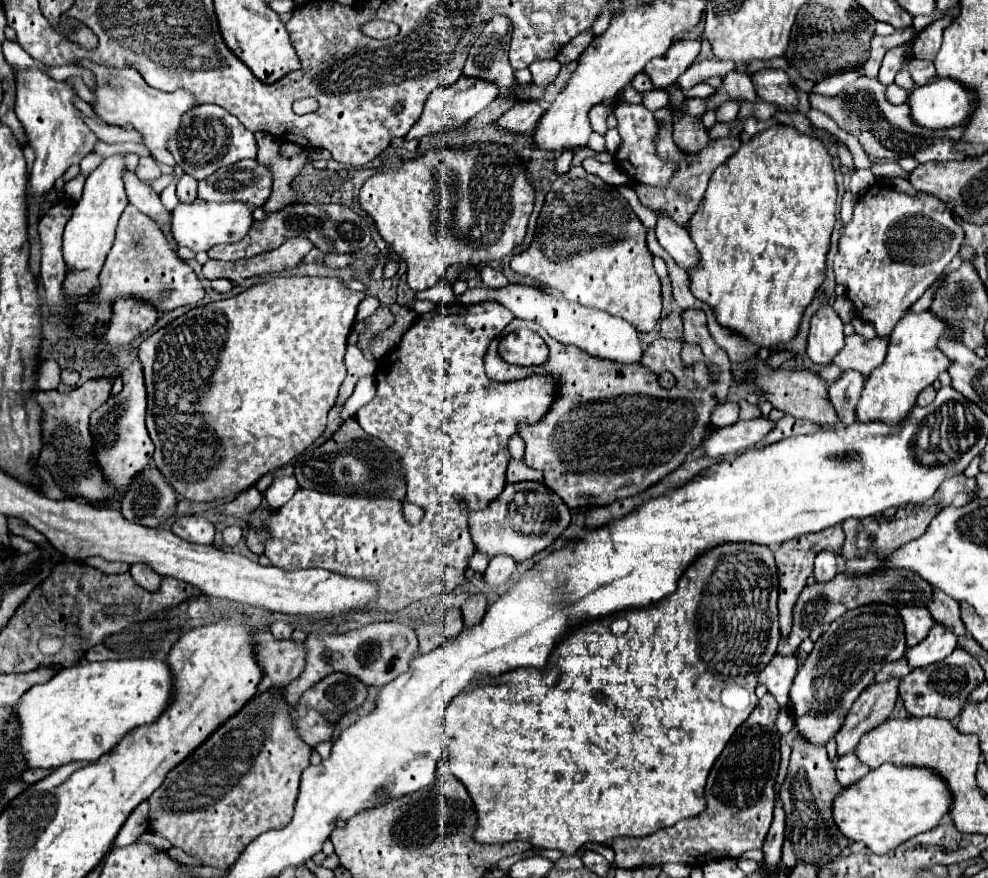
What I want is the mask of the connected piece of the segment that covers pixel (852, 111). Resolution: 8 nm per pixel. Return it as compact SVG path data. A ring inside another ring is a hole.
M866 77L866 87L862 87L862 103L846 103L846 107L840 107L840 99L810 93L810 107L832 117L840 129L852 135L856 133L856 139L860 141L864 151L878 159L914 157L918 163L926 163L926 161L962 161L968 157L966 153L954 151L954 145L964 137L964 125L936 131L920 127L912 121L910 107L906 103L902 105L888 103L884 99L884 91L886 85L878 83L878 79Z

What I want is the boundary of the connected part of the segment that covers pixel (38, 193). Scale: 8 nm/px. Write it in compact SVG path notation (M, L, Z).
M38 67L14 69L16 77L16 115L26 131L28 145L34 149L34 165L30 171L28 199L40 203L54 187L54 181L62 177L68 167L78 165L88 153L94 151L100 141L98 135L84 123L82 111L74 105L76 91L68 81L56 81Z

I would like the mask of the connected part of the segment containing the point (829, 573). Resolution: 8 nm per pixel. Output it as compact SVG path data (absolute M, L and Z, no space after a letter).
M818 553L814 561L814 579L816 583L826 583L838 573L834 553Z

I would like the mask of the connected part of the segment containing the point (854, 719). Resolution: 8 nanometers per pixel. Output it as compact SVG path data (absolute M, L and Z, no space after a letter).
M884 681L864 689L864 693L856 699L856 705L848 711L844 725L834 735L838 745L836 757L854 751L866 733L880 727L890 717L898 697L898 683L900 681Z

